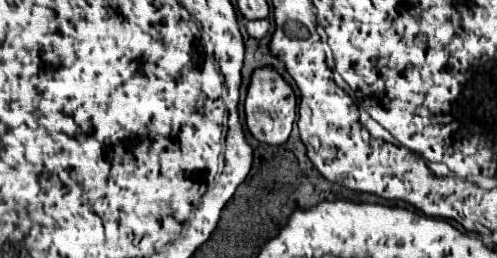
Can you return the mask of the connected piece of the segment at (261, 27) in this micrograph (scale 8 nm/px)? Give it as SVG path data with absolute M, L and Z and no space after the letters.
M268 19L248 21L246 29L248 29L248 33L250 33L252 37L256 37L256 39L262 39L262 37L268 33L268 29L270 29L270 21L268 21Z

